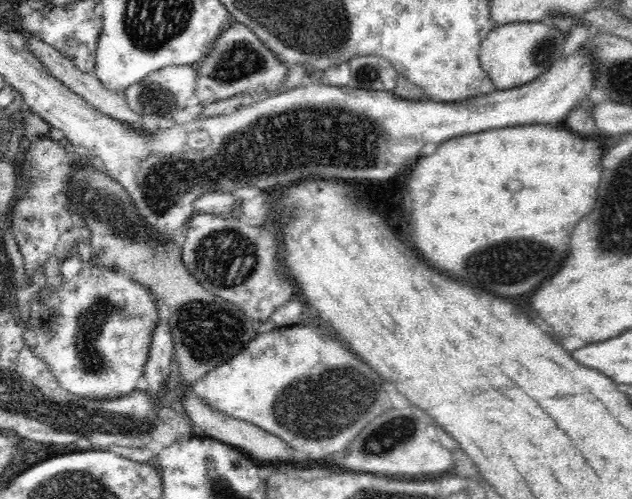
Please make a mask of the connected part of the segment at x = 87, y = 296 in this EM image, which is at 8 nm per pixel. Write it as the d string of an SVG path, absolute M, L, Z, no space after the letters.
M92 264L72 276L64 276L62 286L43 303L38 301L39 292L33 297L30 303L30 326L25 328L21 322L25 344L47 363L61 387L74 396L97 401L127 397L136 391L137 379L143 375L151 334L161 314L156 311L155 297L151 298L152 290L143 290L136 284L135 277L127 280L118 270L117 267L97 267Z

